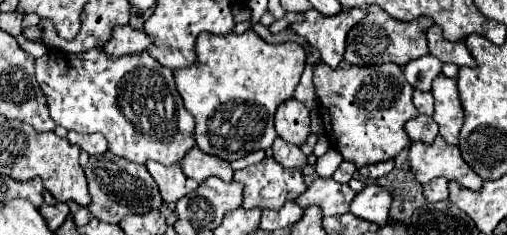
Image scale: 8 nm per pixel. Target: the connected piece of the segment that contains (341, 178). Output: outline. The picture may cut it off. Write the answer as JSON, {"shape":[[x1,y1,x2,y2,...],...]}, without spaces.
{"shape":[[345,160,345,162,335,170,333,178,335,178,337,182,345,182,345,184,347,184,347,182,351,180,351,176,353,176,353,172,355,172,355,170,357,170,357,168,355,168,351,162,347,162,347,160]]}

